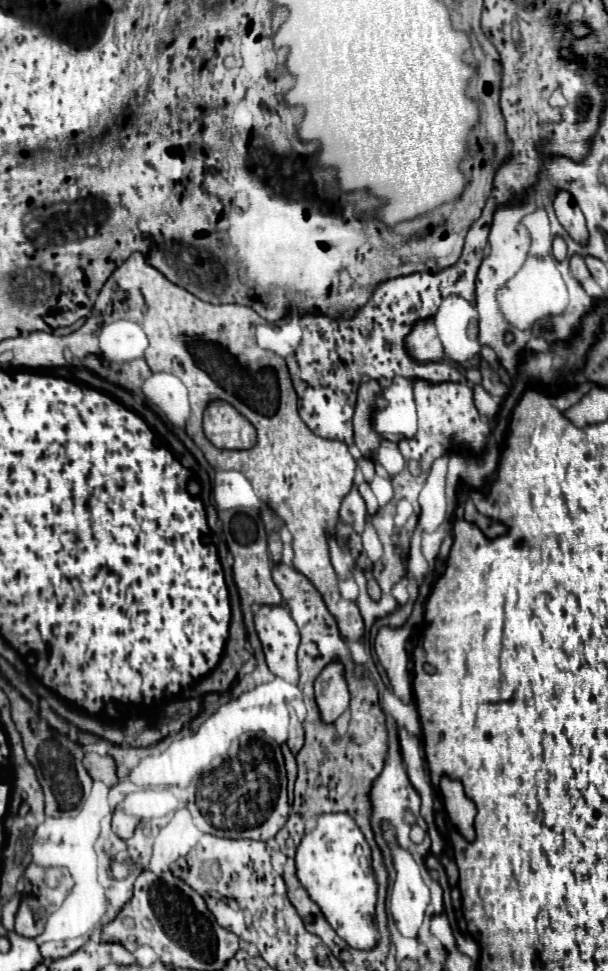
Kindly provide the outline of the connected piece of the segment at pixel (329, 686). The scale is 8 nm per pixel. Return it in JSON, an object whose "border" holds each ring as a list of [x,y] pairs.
{"border":[[[340,662],[328,664],[320,672],[314,690],[316,690],[316,704],[322,720],[326,724],[334,724],[350,702],[350,694],[342,676],[342,664]]]}

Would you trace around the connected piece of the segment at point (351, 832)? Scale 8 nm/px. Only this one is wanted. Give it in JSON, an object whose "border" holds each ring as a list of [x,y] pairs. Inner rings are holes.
{"border":[[[322,814],[318,818],[316,828],[302,838],[296,850],[296,876],[304,886],[304,890],[308,892],[308,896],[320,906],[328,924],[334,928],[334,932],[340,938],[344,938],[352,948],[360,948],[360,950],[368,950],[376,944],[378,930],[374,920],[374,904],[376,904],[378,886],[372,874],[370,848],[364,840],[364,834],[348,814]]]}

